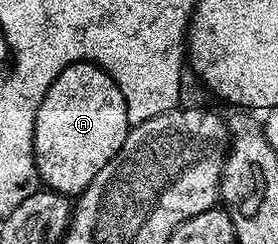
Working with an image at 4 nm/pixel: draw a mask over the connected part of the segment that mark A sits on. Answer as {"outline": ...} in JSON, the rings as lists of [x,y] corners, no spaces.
{"outline":[[[77,62],[68,68],[64,68],[64,72],[60,72],[60,76],[56,76],[56,80],[48,88],[44,100],[40,100],[40,108],[34,114],[34,163],[38,169],[39,179],[55,194],[65,194],[67,196],[83,194],[88,188],[88,184],[92,184],[92,180],[96,180],[96,172],[100,172],[100,168],[104,168],[104,164],[108,164],[108,160],[112,160],[112,156],[116,156],[116,152],[120,152],[130,128],[128,108],[124,104],[124,96],[118,85],[112,80],[112,76],[105,74],[102,67],[96,66],[92,62]]]}

